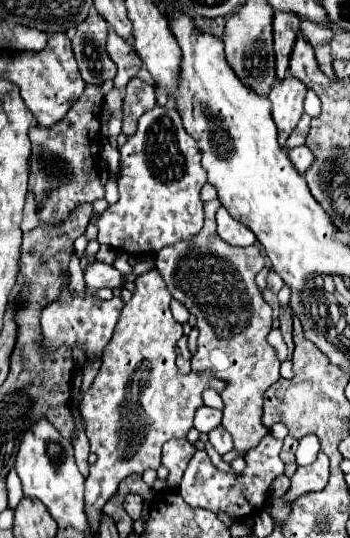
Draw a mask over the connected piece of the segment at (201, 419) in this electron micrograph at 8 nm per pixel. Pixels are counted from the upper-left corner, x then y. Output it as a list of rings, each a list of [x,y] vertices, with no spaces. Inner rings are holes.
[[[201,407],[195,413],[195,429],[199,429],[201,433],[209,433],[211,429],[217,429],[221,425],[221,417],[223,413],[219,409]]]

